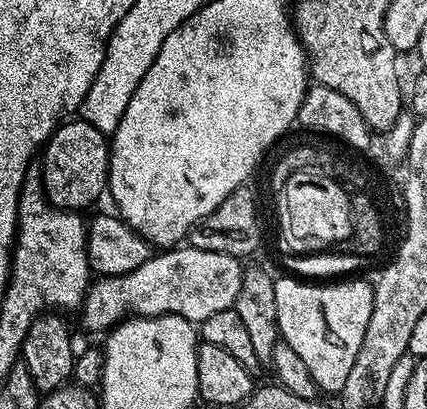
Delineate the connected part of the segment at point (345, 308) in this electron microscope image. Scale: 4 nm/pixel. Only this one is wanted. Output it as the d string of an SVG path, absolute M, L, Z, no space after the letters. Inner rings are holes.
M278 277L274 281L281 342L288 344L295 353L300 353L319 392L338 393L344 389L344 381L347 380L356 353L363 344L364 333L373 311L373 286L362 279L356 279L360 277L323 283L303 281L298 277L287 278ZM346 281L347 283L342 283Z

